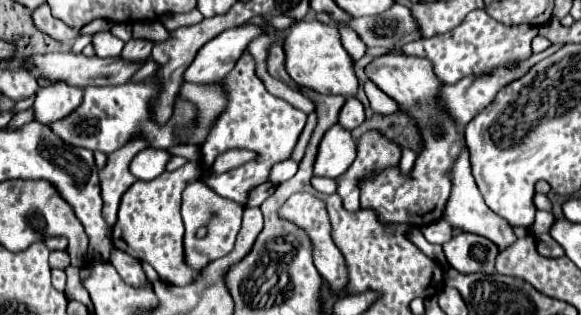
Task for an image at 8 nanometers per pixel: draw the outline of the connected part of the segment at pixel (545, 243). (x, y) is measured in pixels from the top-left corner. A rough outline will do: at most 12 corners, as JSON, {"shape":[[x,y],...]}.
{"shape":[[548,233],[536,236],[539,254],[558,258],[563,248]]}

